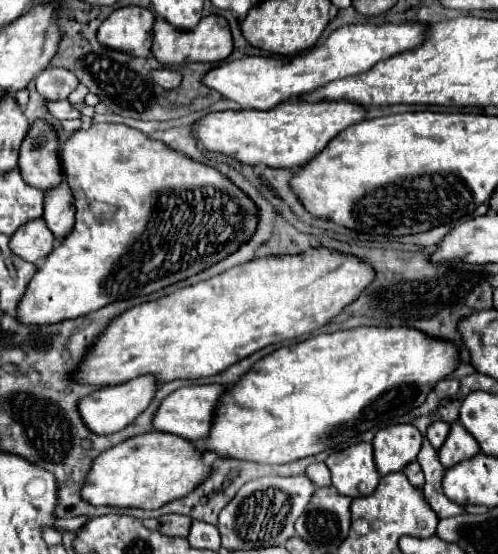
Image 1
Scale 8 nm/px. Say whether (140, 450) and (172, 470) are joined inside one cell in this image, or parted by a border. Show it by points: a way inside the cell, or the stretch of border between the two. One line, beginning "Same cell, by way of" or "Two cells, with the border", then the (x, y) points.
Same cell, by way of (166, 471)

